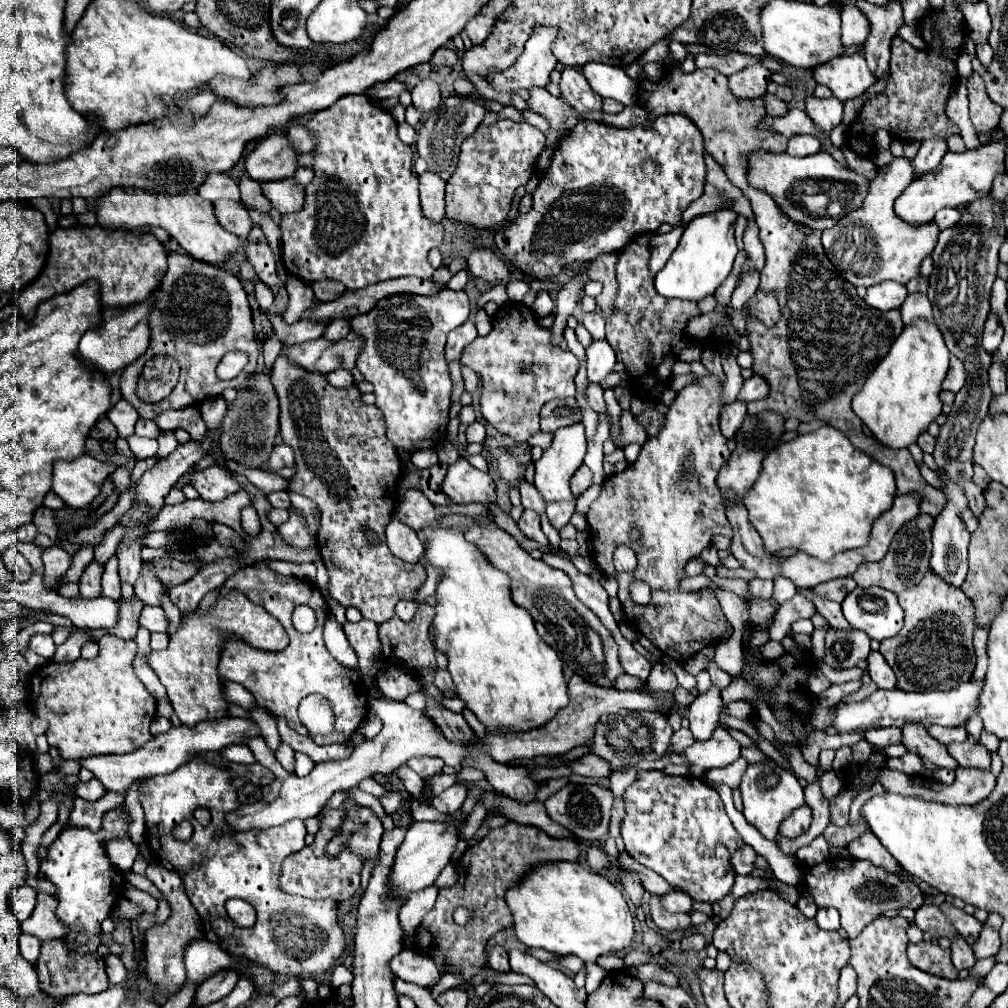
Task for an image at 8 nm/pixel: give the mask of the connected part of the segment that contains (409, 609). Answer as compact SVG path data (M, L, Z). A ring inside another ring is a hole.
M402 600L398 606L396 606L396 616L400 616L404 622L410 622L414 618L414 612L418 612L420 604L414 602L414 600Z

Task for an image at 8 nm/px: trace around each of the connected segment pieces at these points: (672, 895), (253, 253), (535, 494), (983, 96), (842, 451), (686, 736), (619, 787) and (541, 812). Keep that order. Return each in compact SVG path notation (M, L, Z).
M668 892L664 896L660 896L662 900L662 908L666 908L666 912L690 912L692 908L692 898L686 892Z
M258 224L252 226L252 230L246 238L246 258L254 266L258 280L264 282L274 292L274 304L276 304L278 314L282 316L288 306L288 294L286 294L284 282L276 274L276 258Z
M522 478L522 484L518 484L518 490L520 490L520 500L522 500L524 508L532 508L538 514L544 514L546 502L542 500L542 494L534 488L532 482L528 482L528 480Z
M972 72L972 76L968 78L968 92L970 92L970 120L974 124L976 134L990 132L992 128L998 126L1002 108L988 98L984 80L980 78L978 72Z
M822 426L816 432L782 442L768 452L762 464L762 474L758 474L758 480L744 496L744 506L750 512L750 522L760 534L768 556L777 556L784 548L794 548L814 558L830 560L830 556L840 552L866 546L874 520L892 508L894 496L896 482L890 468L874 462L870 456L854 448L840 430Z
M680 728L678 732L674 732L674 736L670 740L670 744L674 744L676 754L682 754L686 750L686 746L690 746L692 742L694 742L694 738L692 738L692 732L688 728Z
M627 768L624 771L613 772L610 775L610 790L615 799L620 799L624 793L624 788L636 779L638 770Z
M486 792L482 802L486 804L488 812L490 810L500 810L506 818L514 820L514 822L520 822L520 824L528 824L528 826L536 826L536 828L542 828L546 834L554 836L554 838L564 838L564 836L572 836L566 828L562 828L560 824L552 822L548 816L546 816L546 808L542 802L530 802L530 804L520 804L520 802L514 802L512 798L496 798L492 792Z

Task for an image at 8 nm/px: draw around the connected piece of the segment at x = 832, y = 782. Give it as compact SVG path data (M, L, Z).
M834 770L824 772L820 776L820 788L822 788L822 794L824 796L836 796L838 790L842 788L842 780L840 780L840 776Z

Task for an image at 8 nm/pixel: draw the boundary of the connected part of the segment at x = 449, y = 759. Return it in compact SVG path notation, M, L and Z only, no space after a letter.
M372 700L370 702L370 712L378 714L384 722L384 728L380 730L380 734L372 740L362 742L360 746L354 748L352 756L346 760L328 760L328 762L320 762L314 766L314 770L304 776L298 778L294 774L288 774L278 760L274 758L274 752L266 746L264 738L258 736L258 740L252 740L248 744L248 748L252 750L254 758L266 766L268 770L274 772L276 779L279 779L281 789L278 798L274 802L254 802L254 804L244 804L240 808L236 808L234 812L226 814L226 830L228 832L248 832L248 830L266 830L272 826L282 826L284 822L292 820L292 818L300 818L300 820L308 820L316 814L320 814L320 810L324 808L324 804L328 802L328 798L338 792L338 790L348 790L358 786L364 778L374 778L376 774L382 776L392 776L392 772L408 762L408 758L412 756L434 756L434 758L442 758L446 766L460 766L462 760L466 760L466 756L470 756L470 748L466 748L464 744L454 744L450 740L444 738L442 732L438 732L434 720L430 720L424 712L412 710L408 704L404 702L390 702L390 700Z

